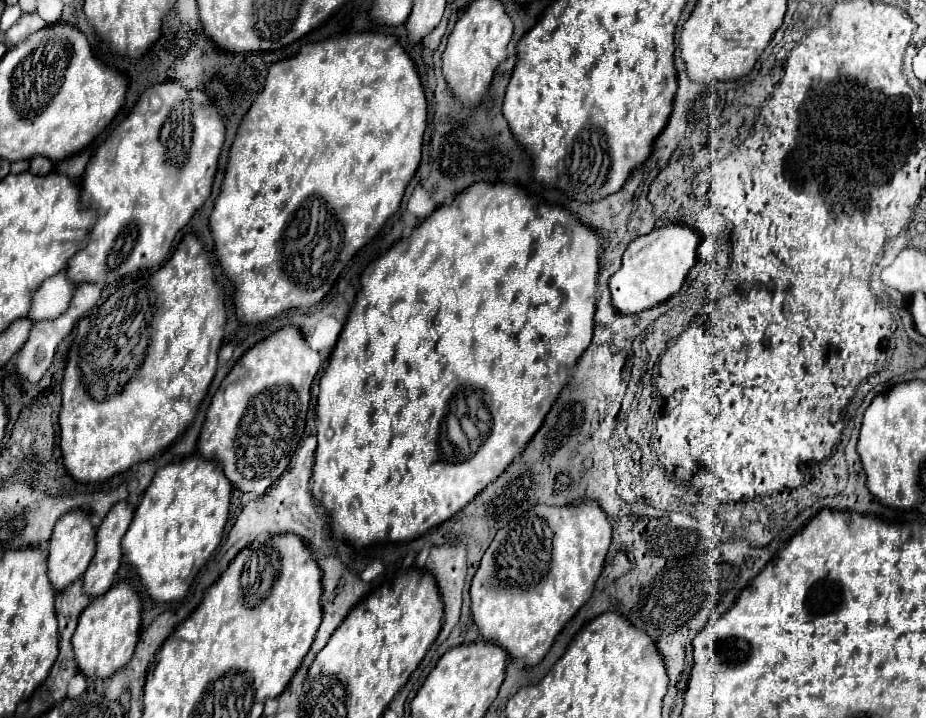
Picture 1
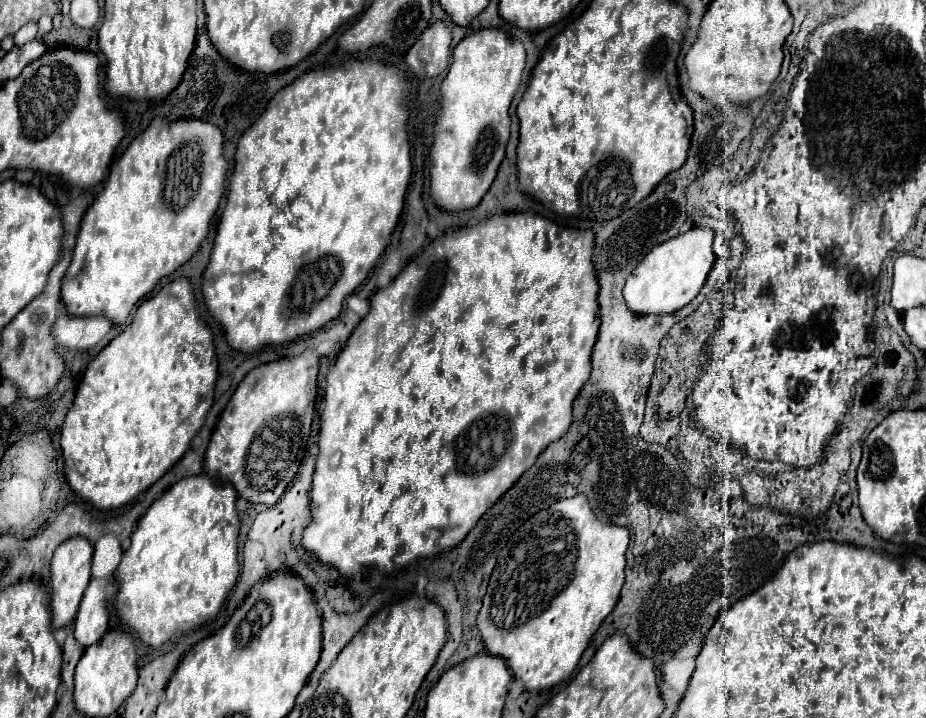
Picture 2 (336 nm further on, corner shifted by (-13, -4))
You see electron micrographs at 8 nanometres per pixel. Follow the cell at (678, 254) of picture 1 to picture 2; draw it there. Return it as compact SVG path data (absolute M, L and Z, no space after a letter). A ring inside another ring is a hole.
M694 226L652 248L626 280L624 298L628 308L636 314L672 314L692 302L716 260L712 244L714 232L710 228Z

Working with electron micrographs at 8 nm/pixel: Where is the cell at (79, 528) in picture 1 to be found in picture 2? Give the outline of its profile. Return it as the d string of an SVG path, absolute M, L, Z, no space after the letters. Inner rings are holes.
M80 536L68 538L56 548L52 564L50 564L50 608L52 608L52 628L54 630L64 628L74 620L80 600L84 596L84 590L90 584L92 554L94 554L94 546L86 538L80 538Z

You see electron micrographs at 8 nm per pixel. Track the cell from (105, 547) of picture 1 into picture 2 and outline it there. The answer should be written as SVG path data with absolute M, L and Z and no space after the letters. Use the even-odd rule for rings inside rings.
M92 580L80 602L74 620L74 638L82 646L96 644L108 630L108 606L116 596L118 584L110 580Z

